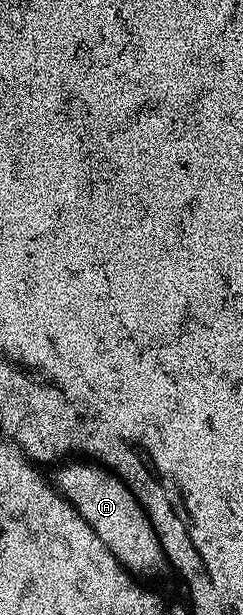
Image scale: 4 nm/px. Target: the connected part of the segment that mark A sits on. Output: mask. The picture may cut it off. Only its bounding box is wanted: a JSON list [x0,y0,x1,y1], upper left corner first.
[56,459,164,576]

